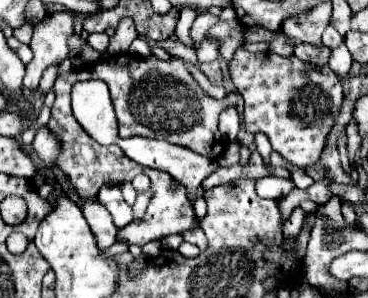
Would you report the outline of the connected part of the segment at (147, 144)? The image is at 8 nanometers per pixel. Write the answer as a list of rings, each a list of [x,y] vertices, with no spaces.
[[[132,137],[132,139],[120,139],[118,141],[120,149],[136,163],[144,165],[144,167],[154,167],[154,169],[160,169],[160,171],[166,171],[170,173],[174,179],[180,179],[180,183],[184,183],[188,187],[188,198],[194,205],[198,194],[197,189],[200,187],[200,183],[212,173],[218,169],[218,163],[214,159],[208,159],[204,155],[198,155],[198,153],[192,153],[184,147],[178,147],[178,145],[172,145],[172,143],[162,143],[162,141],[156,141],[156,139],[144,139],[144,137]]]

